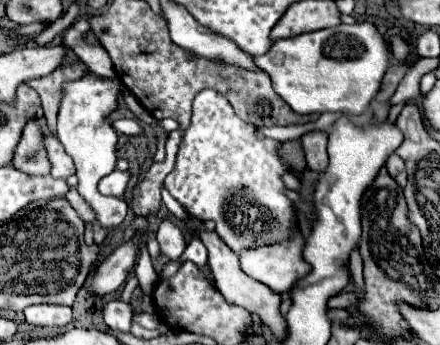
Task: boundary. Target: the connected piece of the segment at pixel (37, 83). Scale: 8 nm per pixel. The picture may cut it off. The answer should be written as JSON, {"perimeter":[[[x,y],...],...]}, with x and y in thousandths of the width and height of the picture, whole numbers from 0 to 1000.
{"perimeter":[[[191,186],[136,191],[136,197],[123,203],[118,214],[64,238],[64,249],[77,255],[77,261],[91,272],[95,319],[100,319],[109,371],[114,371],[114,383],[118,383],[123,394],[127,394],[127,330],[132,330],[132,307],[136,307],[136,290],[141,290],[141,243],[186,226],[191,209],[195,209],[195,191],[191,191]]]}

